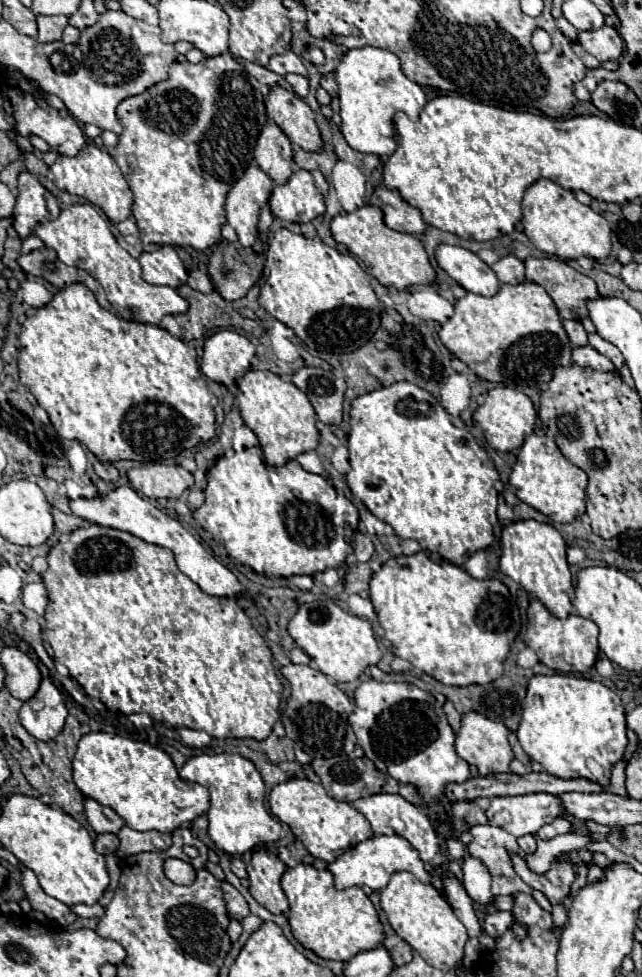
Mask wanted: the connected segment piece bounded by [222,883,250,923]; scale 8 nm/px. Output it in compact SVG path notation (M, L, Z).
M222 883L222 891L224 891L224 901L226 901L226 909L228 909L228 917L236 919L236 921L244 921L244 917L250 915L248 903L246 899L230 885L230 883Z

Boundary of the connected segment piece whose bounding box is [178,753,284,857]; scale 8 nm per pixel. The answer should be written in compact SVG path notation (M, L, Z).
M232 753L196 755L178 773L184 781L194 781L210 791L210 809L206 813L208 835L220 851L240 857L260 843L272 843L284 837L282 825L264 807L264 781L252 761Z

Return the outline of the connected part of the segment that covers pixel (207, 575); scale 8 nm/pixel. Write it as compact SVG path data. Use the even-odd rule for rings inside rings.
M122 485L122 487L114 487L106 493L100 493L92 499L80 497L80 499L72 499L70 501L70 509L74 515L102 525L102 527L112 527L118 531L126 531L132 533L140 539L144 539L146 543L154 543L160 547L166 547L174 553L176 557L176 565L178 569L188 575L194 583L200 585L200 589L208 595L224 595L224 597L234 597L244 593L244 587L240 585L240 581L236 579L236 575L232 571L228 571L224 565L220 565L198 541L196 537L174 517L166 515L164 511L160 511L158 507L154 507L148 499L140 497L130 485Z

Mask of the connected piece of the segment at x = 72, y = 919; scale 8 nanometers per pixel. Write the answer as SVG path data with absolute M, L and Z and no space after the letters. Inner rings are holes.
M30 869L22 871L22 887L26 891L26 897L32 905L32 909L44 913L48 919L52 919L60 927L70 927L70 925L76 923L78 915L68 905L64 905L58 899L46 895L44 889L40 887L40 883L38 883L34 871L30 871Z

